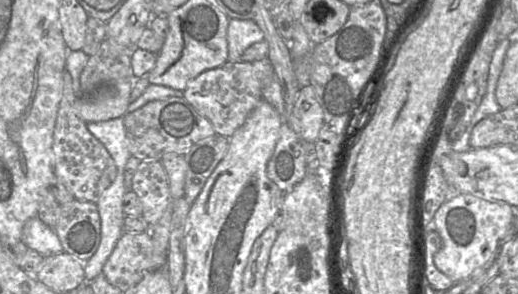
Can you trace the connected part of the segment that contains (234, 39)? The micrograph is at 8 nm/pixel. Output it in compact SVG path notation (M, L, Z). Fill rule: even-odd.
M230 18L227 41L228 62L242 62L243 52L251 45L264 41L264 33L252 20Z

